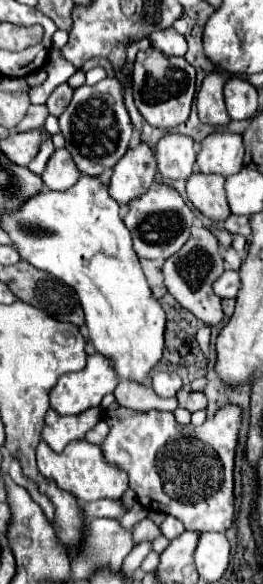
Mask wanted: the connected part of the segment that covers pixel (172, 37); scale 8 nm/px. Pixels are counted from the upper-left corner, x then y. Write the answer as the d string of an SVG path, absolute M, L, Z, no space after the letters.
M172 27L162 29L162 31L154 31L148 39L150 39L152 47L160 49L166 55L184 55L186 49L188 49L186 39L178 31L174 31Z

